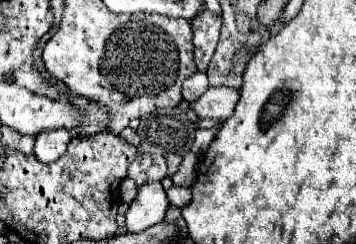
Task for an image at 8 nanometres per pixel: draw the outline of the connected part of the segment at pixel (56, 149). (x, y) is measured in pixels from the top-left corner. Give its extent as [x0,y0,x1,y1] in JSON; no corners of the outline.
[35,127,71,163]

